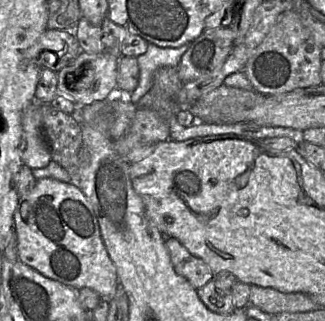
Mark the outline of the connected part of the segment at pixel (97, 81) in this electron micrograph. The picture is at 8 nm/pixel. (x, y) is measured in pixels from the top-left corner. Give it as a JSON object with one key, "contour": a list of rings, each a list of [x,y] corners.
{"contour":[[[82,51],[68,65],[57,72],[57,95],[64,95],[70,98],[78,106],[104,100],[113,89],[118,88],[119,58],[107,52],[92,54]]]}

